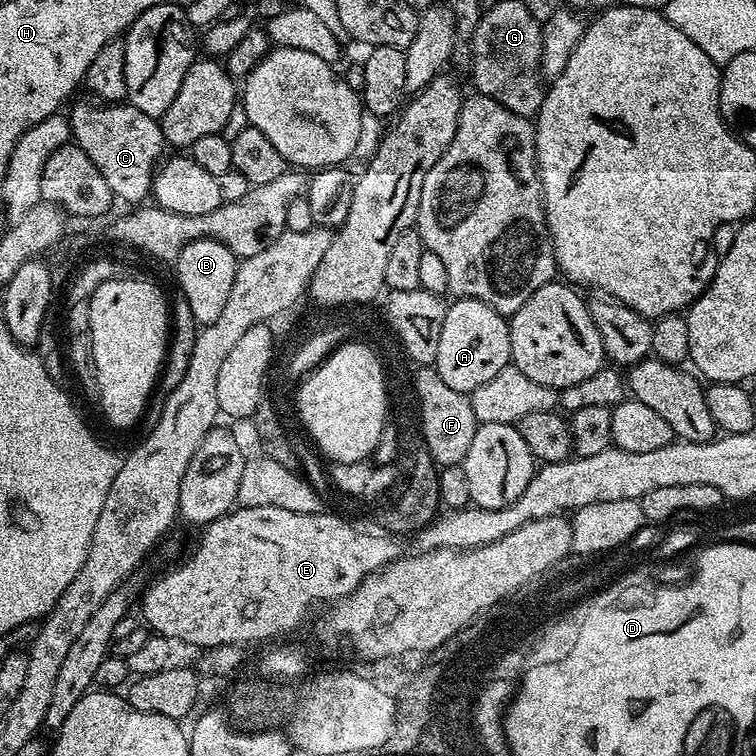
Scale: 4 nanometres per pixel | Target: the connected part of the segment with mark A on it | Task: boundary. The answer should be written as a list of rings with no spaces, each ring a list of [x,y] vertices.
[[[456,298],[448,304],[434,365],[446,386],[470,394],[478,386],[482,386],[482,382],[490,382],[490,378],[494,378],[498,370],[507,366],[511,358],[510,330],[505,317],[486,306],[486,302]]]

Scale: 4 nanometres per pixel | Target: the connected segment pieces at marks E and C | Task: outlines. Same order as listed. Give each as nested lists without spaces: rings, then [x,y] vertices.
[[[256,502],[251,506],[237,507],[235,510],[227,512],[222,518],[218,518],[214,523],[207,525],[200,536],[200,541],[196,544],[192,556],[185,558],[181,564],[176,564],[165,576],[160,576],[144,592],[144,620],[143,623],[155,635],[162,636],[166,640],[184,644],[193,644],[196,650],[207,650],[217,648],[223,644],[238,644],[249,646],[256,644],[259,640],[272,640],[275,636],[284,636],[287,632],[292,632],[304,620],[304,615],[311,610],[315,604],[331,605],[340,600],[343,596],[349,596],[360,583],[370,574],[380,571],[391,564],[394,560],[399,560],[402,555],[400,549],[401,541],[388,534],[371,536],[368,532],[356,532],[349,530],[348,524],[340,516],[331,516],[327,510],[319,512],[295,512],[294,510],[282,510],[278,506],[267,502]]]
[[[127,102],[92,104],[73,106],[70,111],[71,139],[79,148],[86,150],[90,162],[98,166],[102,178],[106,178],[110,185],[113,197],[120,199],[121,196],[132,206],[147,201],[152,191],[153,175],[166,151],[159,119],[142,114],[142,110]]]

